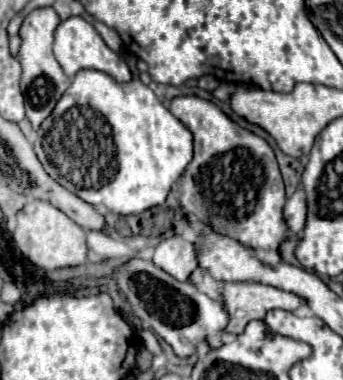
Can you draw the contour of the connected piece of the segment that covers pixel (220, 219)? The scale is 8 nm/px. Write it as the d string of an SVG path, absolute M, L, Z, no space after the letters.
M176 96L170 112L194 134L194 158L184 172L180 204L186 212L208 222L214 232L236 238L252 248L278 250L286 234L282 206L284 182L270 144L238 126L214 102L198 96Z

